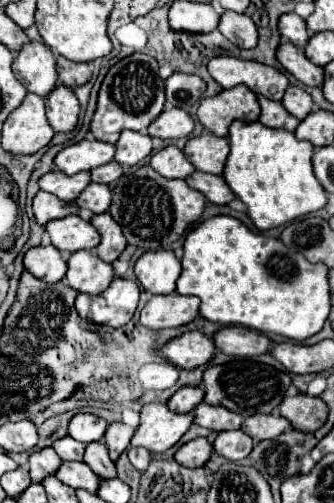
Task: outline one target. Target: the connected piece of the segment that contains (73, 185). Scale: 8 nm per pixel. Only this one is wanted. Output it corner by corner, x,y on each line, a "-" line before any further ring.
54,170
54,172
48,172
40,178
40,188
44,192
58,196
60,200
74,202
90,182
92,182
90,172
78,172
74,176
68,176
68,174

